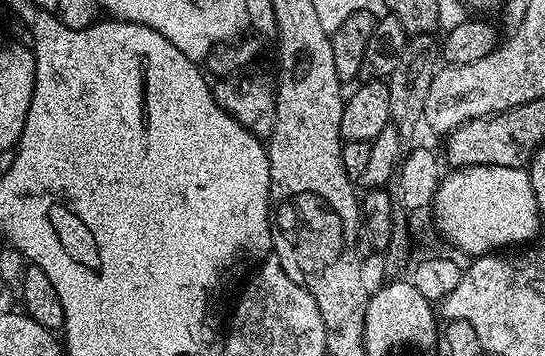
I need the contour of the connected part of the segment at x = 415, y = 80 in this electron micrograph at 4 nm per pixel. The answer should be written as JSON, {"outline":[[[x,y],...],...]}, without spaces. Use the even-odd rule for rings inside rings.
{"outline":[[[431,33],[410,36],[398,64],[386,80],[390,94],[390,122],[400,134],[402,148],[408,152],[421,148],[434,150],[439,143],[439,133],[432,128],[426,115],[427,92],[437,72],[435,59],[439,59],[441,55],[440,42],[435,38],[437,37]]]}

